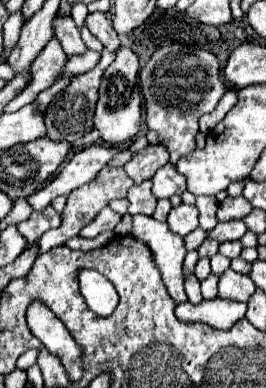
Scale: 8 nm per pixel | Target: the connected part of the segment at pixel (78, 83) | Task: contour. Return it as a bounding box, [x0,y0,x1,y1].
[45,48,115,144]

